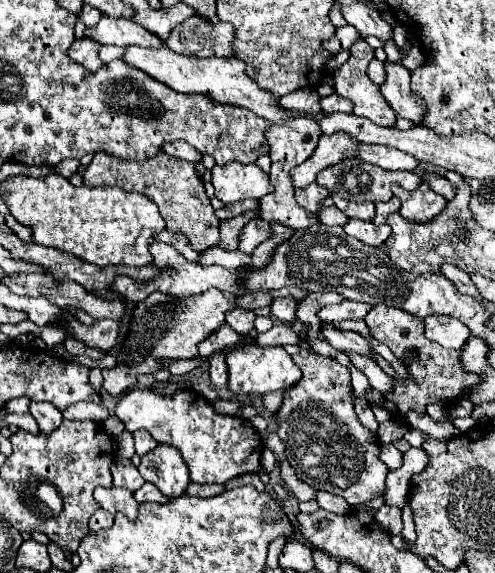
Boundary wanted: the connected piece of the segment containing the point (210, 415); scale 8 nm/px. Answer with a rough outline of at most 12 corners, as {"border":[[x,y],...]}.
{"border":[[139,386],[115,414],[177,448],[193,482],[261,468],[263,436],[193,390]]}

